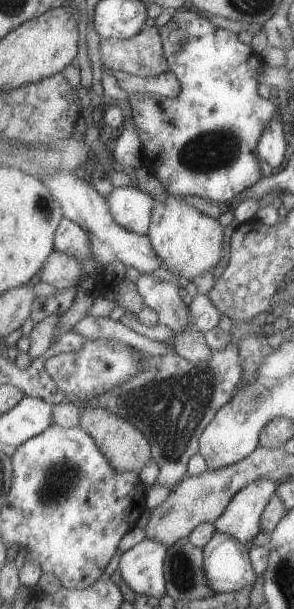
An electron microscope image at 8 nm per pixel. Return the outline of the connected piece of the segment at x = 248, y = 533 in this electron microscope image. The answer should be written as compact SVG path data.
M261 478L238 490L225 512L214 522L216 530L252 547L254 536L261 531L263 511L278 485L268 478Z

